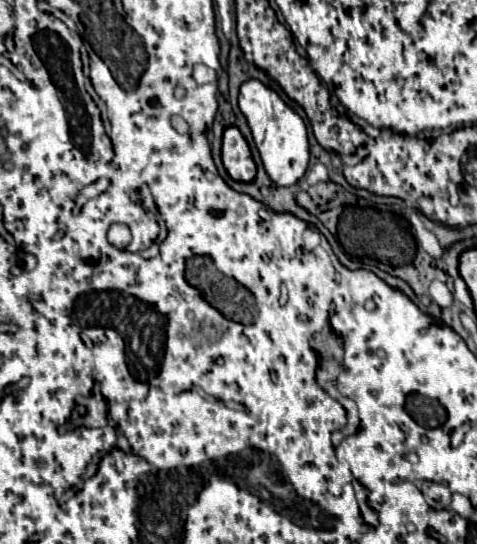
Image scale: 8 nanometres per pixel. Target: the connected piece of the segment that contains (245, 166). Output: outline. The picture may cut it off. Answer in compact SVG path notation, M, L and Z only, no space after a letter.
M228 127L224 131L224 143L222 143L222 161L228 171L228 175L234 181L250 183L256 177L256 165L250 153L250 147L238 127Z

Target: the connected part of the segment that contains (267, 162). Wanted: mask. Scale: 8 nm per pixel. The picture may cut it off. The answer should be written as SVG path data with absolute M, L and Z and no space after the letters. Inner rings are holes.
M250 79L240 87L240 111L252 129L254 141L268 177L276 185L294 185L306 173L310 160L310 147L306 125L272 89L260 81Z

